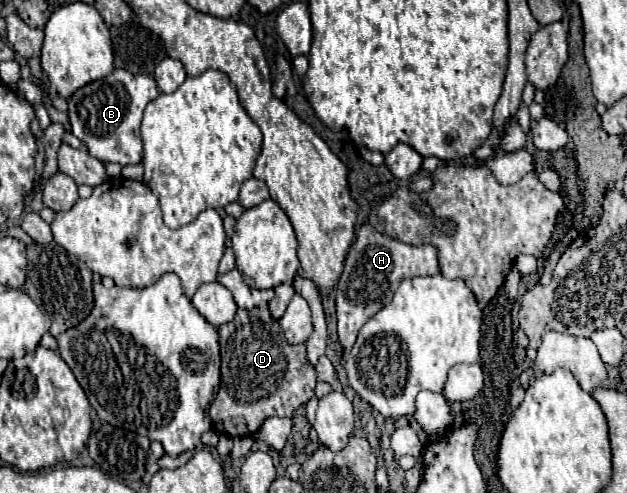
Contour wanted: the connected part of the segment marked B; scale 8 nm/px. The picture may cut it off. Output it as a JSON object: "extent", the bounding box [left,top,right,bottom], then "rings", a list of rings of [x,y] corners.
{"extent":[69,69,159,163],"rings":[[[115,69],[111,75],[97,79],[69,97],[69,119],[73,135],[79,137],[89,153],[103,163],[141,163],[143,147],[139,125],[143,109],[159,95],[155,79],[151,75],[133,75],[127,69]]]}

